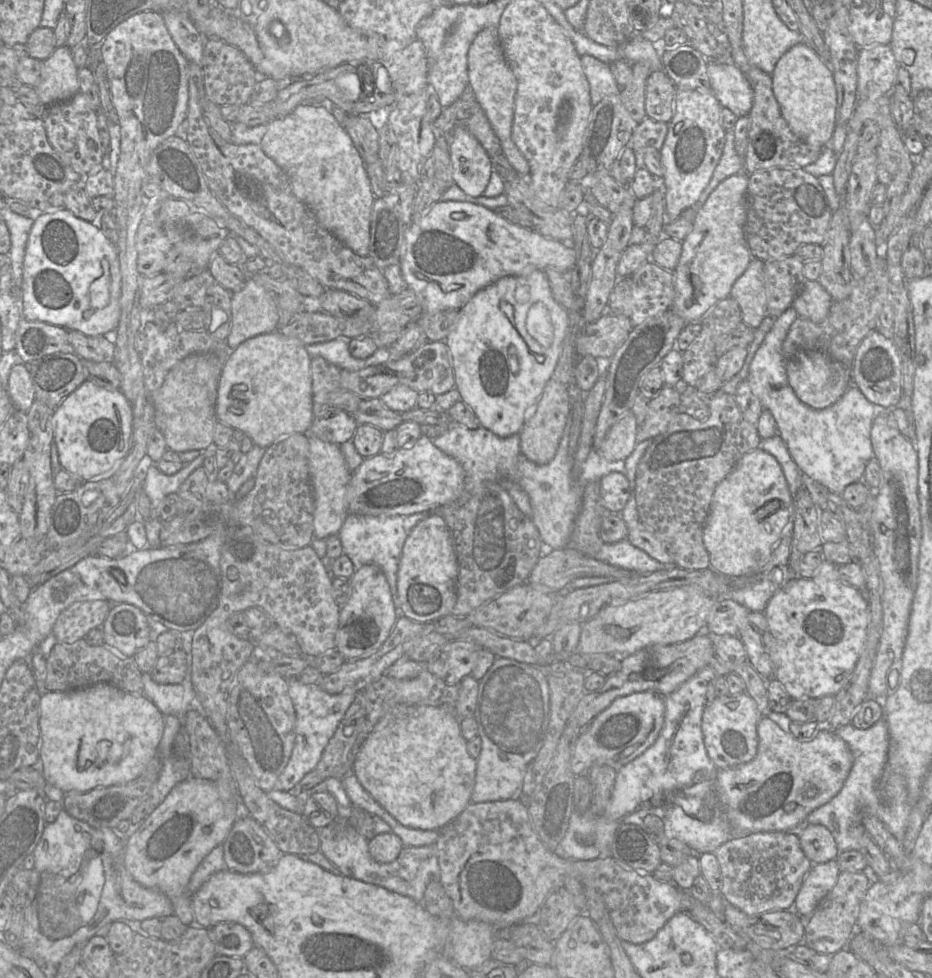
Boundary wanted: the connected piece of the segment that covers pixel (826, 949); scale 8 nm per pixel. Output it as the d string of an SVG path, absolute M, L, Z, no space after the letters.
M840 871L837 883L815 911L805 918L804 943L818 954L833 955L846 948L857 928L860 905L869 888L863 872Z

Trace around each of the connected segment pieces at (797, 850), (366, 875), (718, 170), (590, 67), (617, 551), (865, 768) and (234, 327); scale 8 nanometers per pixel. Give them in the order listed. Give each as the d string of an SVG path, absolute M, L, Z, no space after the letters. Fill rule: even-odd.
M756 832L733 838L714 852L720 865L720 895L748 916L793 909L795 898L813 863L805 856L796 832Z
M337 818L325 827L316 828L316 832L320 840L319 851L344 876L383 887L416 902L422 902L427 886L440 879L438 850L435 843L419 847L404 846L395 860L379 863L369 853L369 840L360 835L346 820Z
M734 128L725 131L724 145L720 159L713 171L711 179L699 196L696 204L702 206L710 193L716 186L727 177L746 173L744 168L744 157L737 154L734 147Z
M591 55L580 56L581 65L590 86L592 107L604 97L618 93L621 88L613 78L609 65Z
M627 539L611 544L604 543L592 558L638 575L650 574L667 568L666 565L632 545Z
M882 718L867 729L858 729L848 724L833 732L848 745L853 756L853 764L841 790L829 802L812 811L805 823L826 827L835 839L839 854L849 850L860 851L860 844L851 837L850 828L861 822L863 812L869 812L879 818L890 833L902 842L907 832L912 807L908 803L887 804L878 791L889 749L889 731L886 721Z
M249 277L240 290L231 292L231 311L231 329L226 338L231 350L248 338L270 333L278 327L279 310L274 298Z

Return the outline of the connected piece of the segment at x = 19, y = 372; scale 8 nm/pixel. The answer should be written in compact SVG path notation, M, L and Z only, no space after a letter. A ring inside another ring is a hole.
M26 364L14 365L6 385L14 409L27 412L35 400L35 389Z

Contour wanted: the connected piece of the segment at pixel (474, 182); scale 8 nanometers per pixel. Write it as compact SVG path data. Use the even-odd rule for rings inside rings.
M455 126L449 140L453 182L471 197L482 196L492 161L479 141L464 127Z

